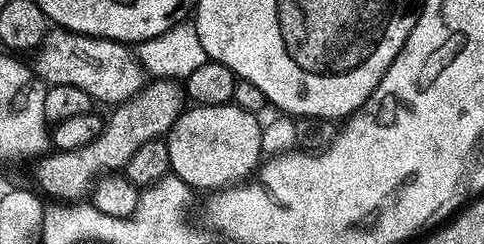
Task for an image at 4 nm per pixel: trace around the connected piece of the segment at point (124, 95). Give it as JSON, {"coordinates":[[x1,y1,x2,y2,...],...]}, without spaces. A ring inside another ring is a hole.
{"coordinates":[[50,29,43,45,36,53,35,73,49,86,71,84,83,88,94,103,106,102,109,108,116,108,140,93,147,83,147,73,136,53,126,43,113,42,109,38,92,38,74,30]]}

